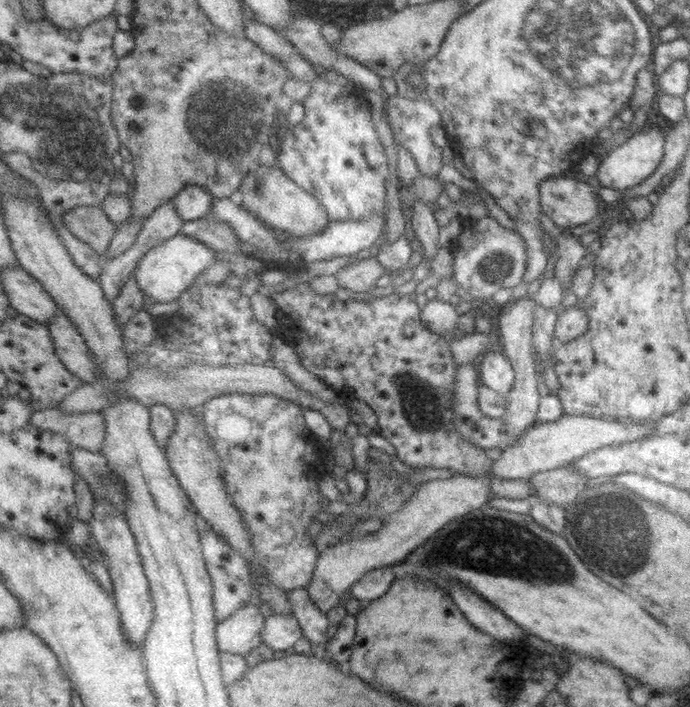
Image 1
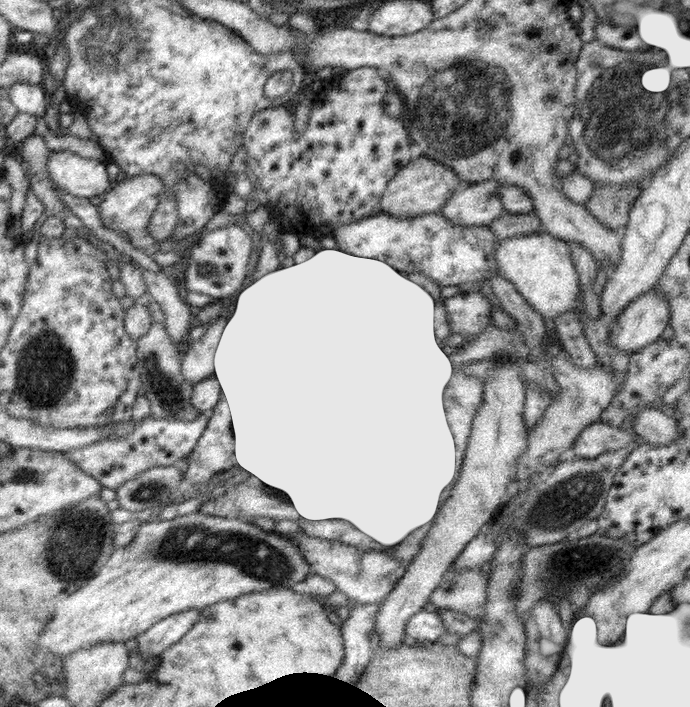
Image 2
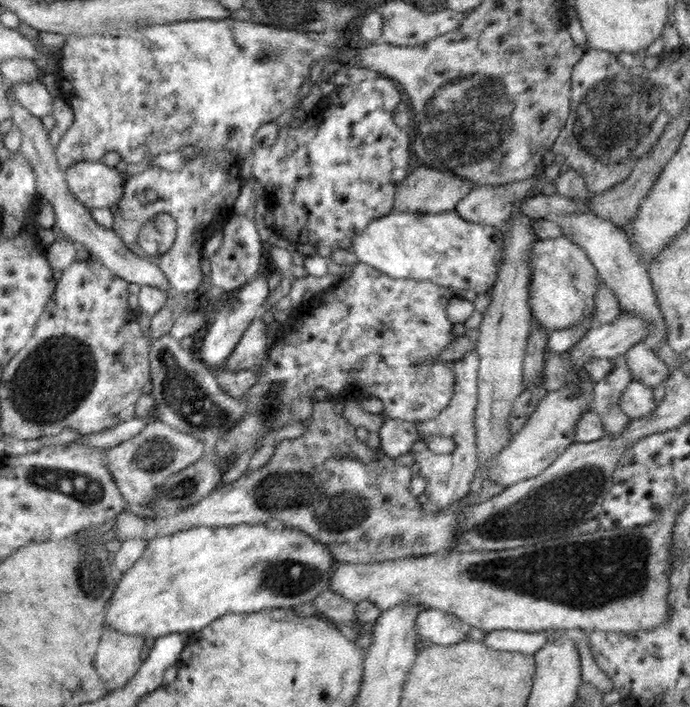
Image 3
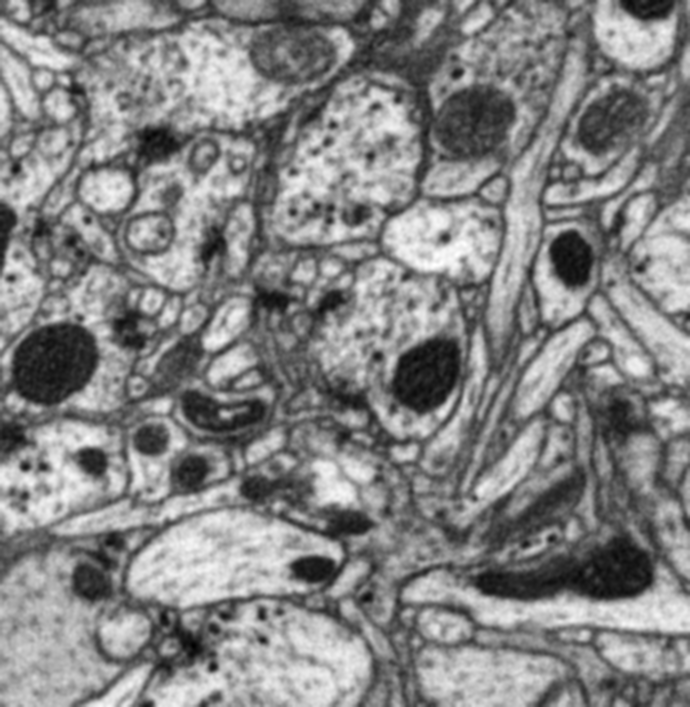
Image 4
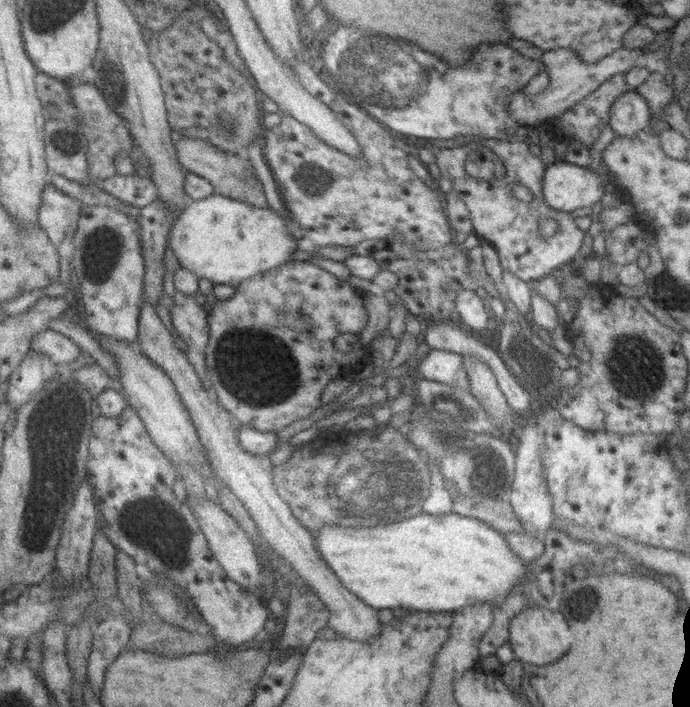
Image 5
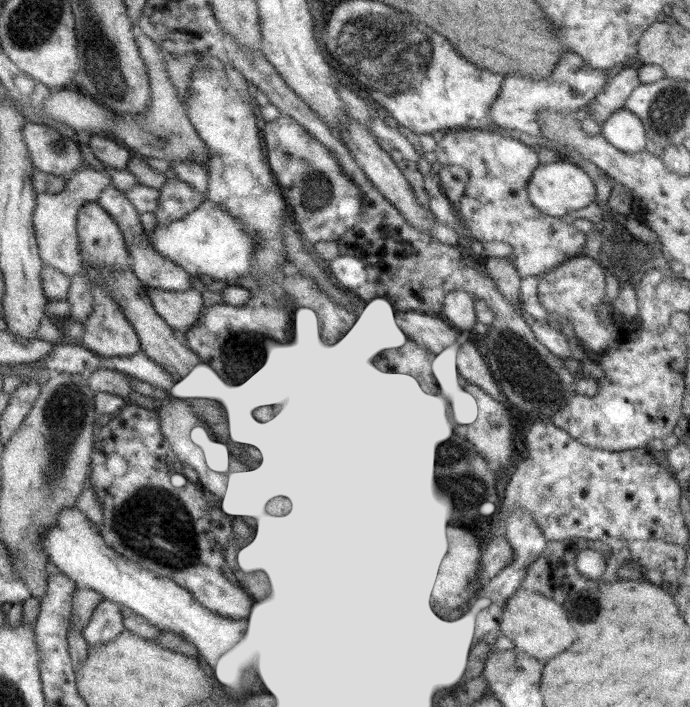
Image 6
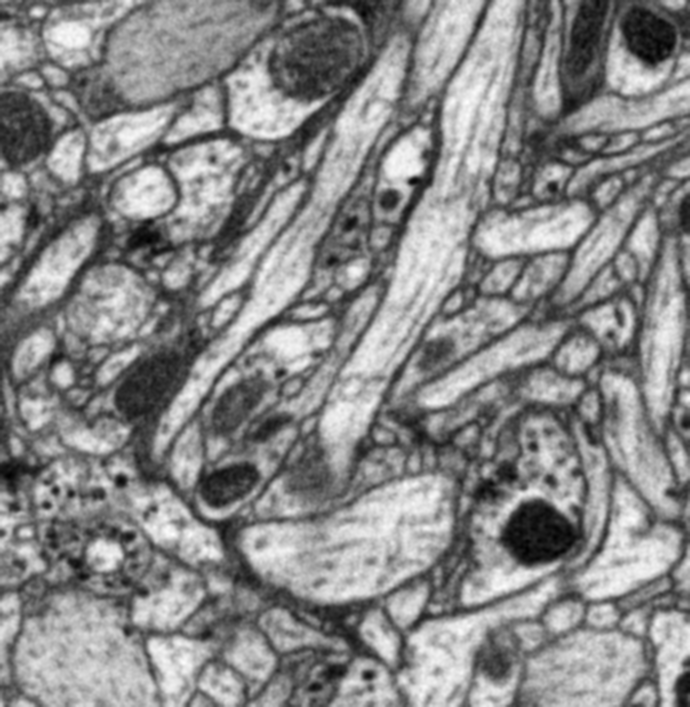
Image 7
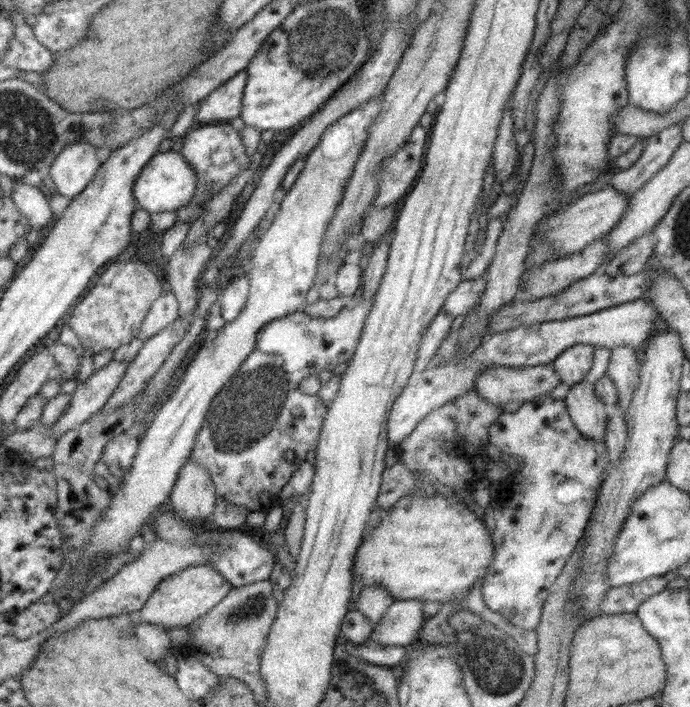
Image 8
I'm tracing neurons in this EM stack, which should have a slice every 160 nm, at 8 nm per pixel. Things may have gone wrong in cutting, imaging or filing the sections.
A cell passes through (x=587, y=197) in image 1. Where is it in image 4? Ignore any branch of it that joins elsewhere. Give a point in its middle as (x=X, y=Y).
(x=197, y=203)

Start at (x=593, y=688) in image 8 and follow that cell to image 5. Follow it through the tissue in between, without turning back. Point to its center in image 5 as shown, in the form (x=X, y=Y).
(x=203, y=692)

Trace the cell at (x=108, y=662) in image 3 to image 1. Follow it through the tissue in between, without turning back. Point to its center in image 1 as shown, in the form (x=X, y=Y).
(x=597, y=693)

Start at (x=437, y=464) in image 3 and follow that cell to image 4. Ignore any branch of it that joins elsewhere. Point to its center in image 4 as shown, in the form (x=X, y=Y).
(x=451, y=438)

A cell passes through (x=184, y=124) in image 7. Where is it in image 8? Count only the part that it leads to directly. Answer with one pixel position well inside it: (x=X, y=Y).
(x=222, y=104)

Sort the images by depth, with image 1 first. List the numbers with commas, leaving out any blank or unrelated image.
1, 2, 3, 4, 5, 6, 7, 8

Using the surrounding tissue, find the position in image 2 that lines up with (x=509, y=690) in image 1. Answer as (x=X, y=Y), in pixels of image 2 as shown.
(x=164, y=688)

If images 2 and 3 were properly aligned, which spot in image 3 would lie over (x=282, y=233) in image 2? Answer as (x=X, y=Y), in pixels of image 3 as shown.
(x=282, y=231)

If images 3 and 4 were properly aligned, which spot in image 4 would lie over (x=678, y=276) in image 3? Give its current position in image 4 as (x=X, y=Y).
(x=658, y=257)

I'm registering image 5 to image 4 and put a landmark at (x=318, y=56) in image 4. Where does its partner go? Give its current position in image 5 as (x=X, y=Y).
(x=364, y=75)

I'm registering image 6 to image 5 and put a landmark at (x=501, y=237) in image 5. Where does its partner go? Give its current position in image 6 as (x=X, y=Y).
(x=499, y=239)

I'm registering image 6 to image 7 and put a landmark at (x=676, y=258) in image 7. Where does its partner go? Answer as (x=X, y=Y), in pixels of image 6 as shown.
(x=9, y=272)

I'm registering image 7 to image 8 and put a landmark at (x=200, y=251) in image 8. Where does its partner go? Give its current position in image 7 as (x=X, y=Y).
(x=197, y=257)

